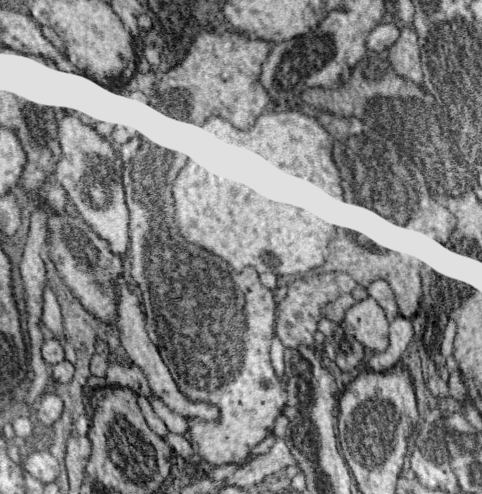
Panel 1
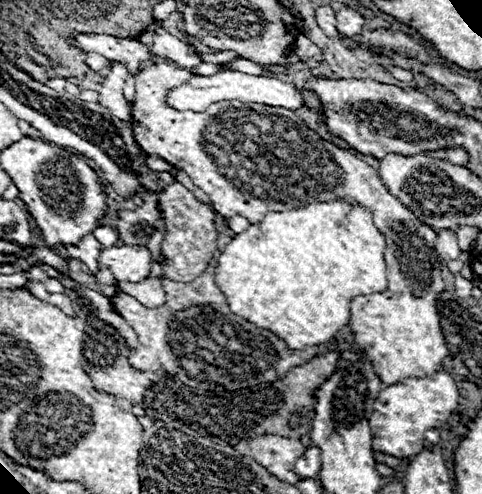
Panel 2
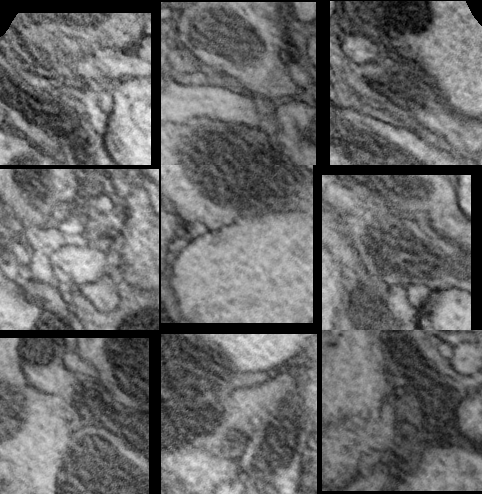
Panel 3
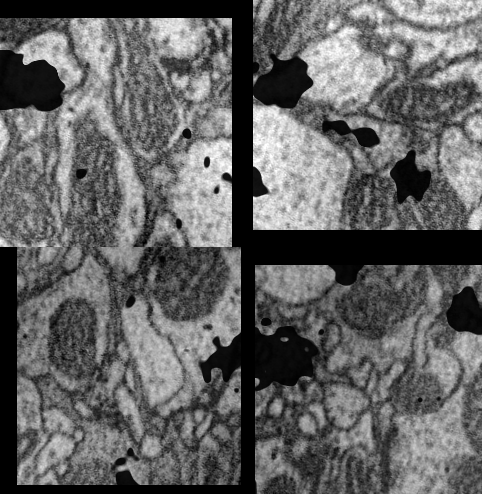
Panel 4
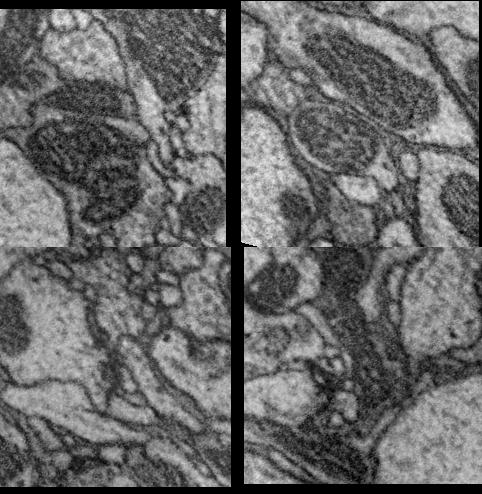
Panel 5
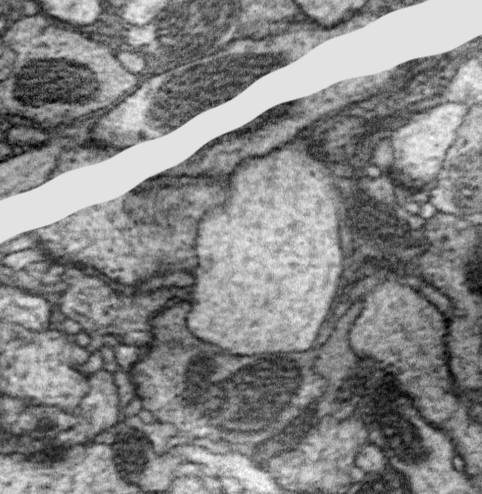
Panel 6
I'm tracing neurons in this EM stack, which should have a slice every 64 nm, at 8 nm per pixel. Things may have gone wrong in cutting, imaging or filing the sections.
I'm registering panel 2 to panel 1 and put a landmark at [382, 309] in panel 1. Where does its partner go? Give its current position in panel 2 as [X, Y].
[135, 282]

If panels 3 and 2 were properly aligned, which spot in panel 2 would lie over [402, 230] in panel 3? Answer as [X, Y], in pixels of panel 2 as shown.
[442, 177]

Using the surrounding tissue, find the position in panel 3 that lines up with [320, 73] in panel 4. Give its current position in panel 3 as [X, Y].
[349, 374]

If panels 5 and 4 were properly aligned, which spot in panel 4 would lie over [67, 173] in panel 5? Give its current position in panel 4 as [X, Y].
[358, 224]

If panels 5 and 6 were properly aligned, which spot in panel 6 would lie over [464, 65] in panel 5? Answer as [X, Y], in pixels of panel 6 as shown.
[188, 195]

